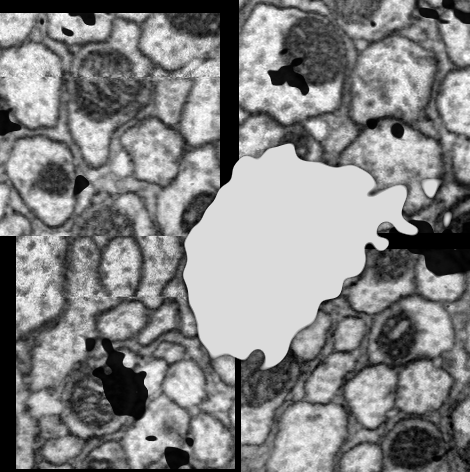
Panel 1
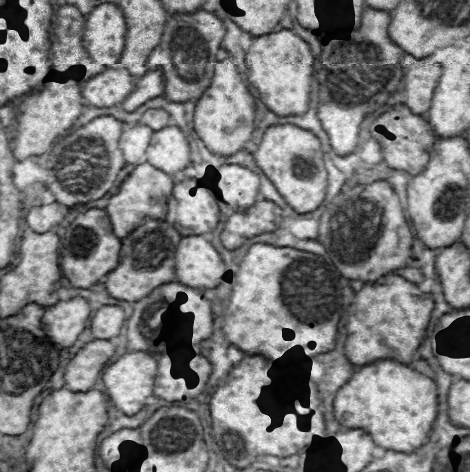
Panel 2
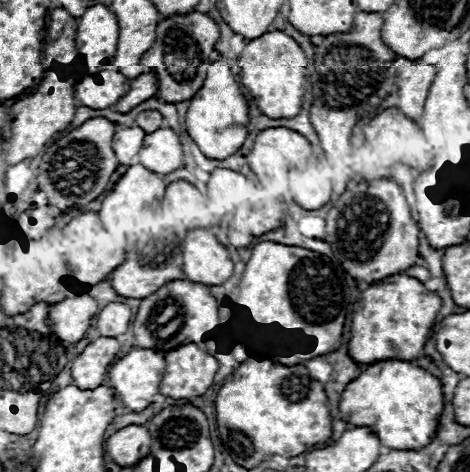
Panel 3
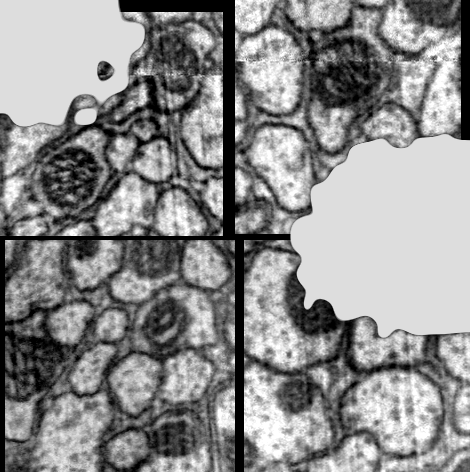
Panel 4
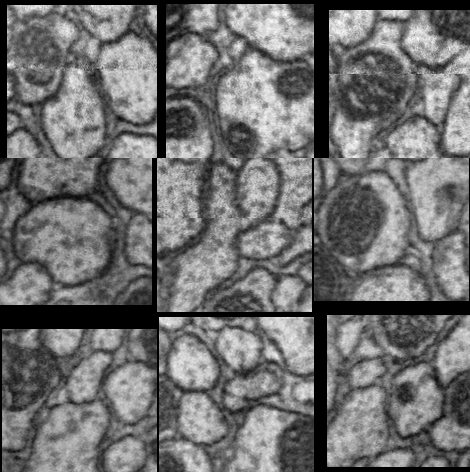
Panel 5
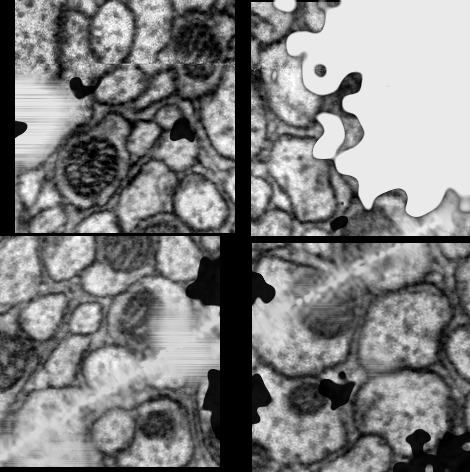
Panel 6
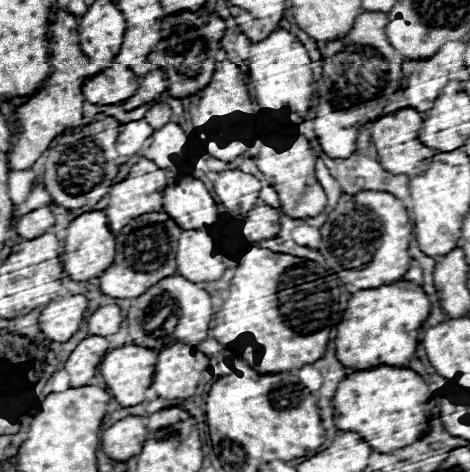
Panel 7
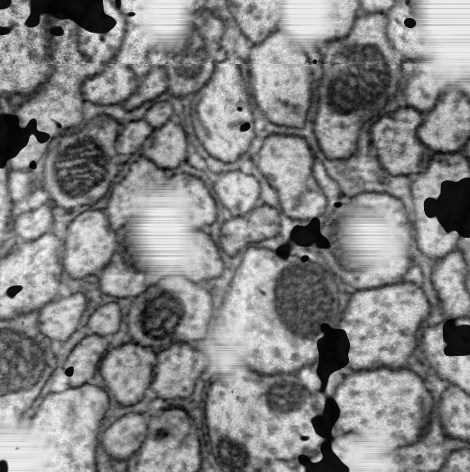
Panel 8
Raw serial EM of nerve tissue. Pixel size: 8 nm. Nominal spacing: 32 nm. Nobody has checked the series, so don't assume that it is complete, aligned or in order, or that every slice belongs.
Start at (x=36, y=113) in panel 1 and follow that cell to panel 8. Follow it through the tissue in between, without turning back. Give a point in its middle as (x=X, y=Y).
(x=281, y=76)

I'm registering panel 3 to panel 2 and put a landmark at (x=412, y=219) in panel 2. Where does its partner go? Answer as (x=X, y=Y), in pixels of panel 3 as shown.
(x=419, y=217)

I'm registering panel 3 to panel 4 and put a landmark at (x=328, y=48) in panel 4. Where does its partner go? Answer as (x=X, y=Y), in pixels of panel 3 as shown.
(x=330, y=53)

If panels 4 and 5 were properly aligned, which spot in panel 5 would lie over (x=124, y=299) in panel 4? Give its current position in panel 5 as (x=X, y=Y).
(x=446, y=447)

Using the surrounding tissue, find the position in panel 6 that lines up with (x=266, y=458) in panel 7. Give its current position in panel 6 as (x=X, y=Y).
(x=288, y=462)

